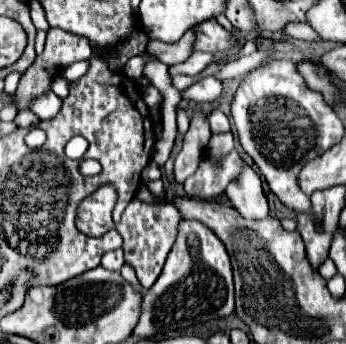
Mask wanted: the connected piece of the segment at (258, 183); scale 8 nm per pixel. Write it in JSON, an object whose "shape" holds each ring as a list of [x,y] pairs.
{"shape":[[[244,164],[240,176],[228,184],[226,196],[244,218],[260,220],[268,216],[268,202],[262,192],[262,180],[248,164]]]}

